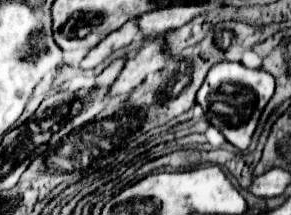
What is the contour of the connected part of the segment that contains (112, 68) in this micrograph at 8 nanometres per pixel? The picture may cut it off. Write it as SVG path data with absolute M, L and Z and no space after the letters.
M122 56L122 58L116 58L116 60L100 74L100 84L102 84L102 86L110 86L110 84L118 78L118 74L120 74L122 66L126 64L126 60L128 60L128 58L124 58L124 56Z

